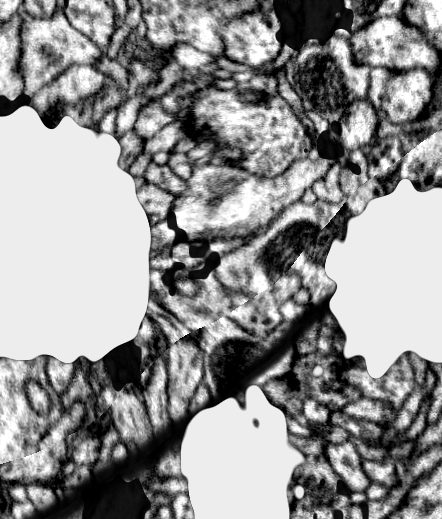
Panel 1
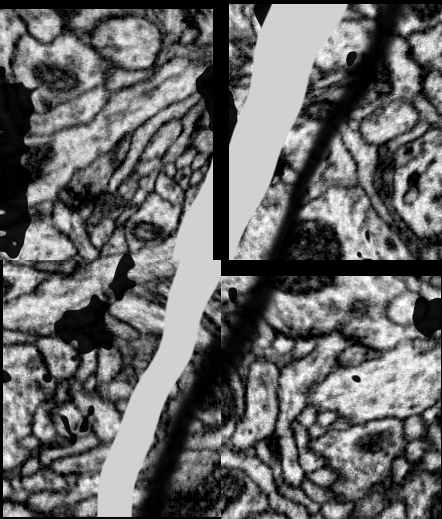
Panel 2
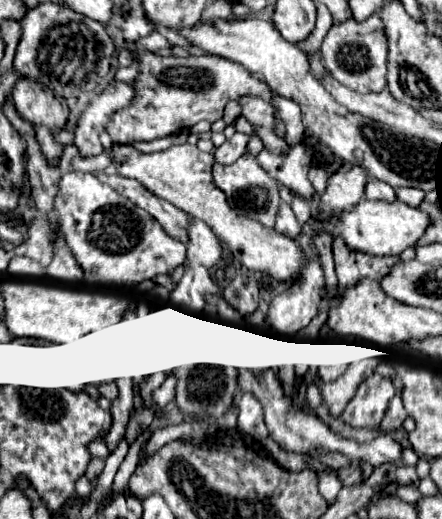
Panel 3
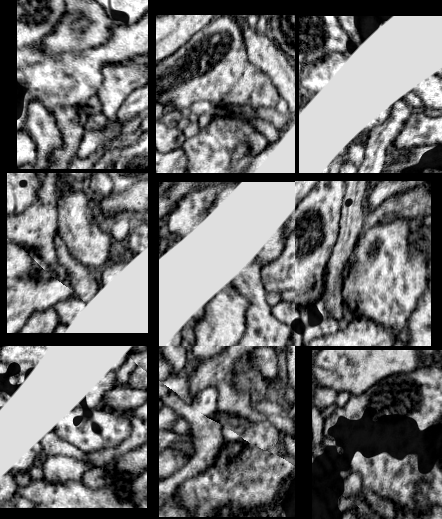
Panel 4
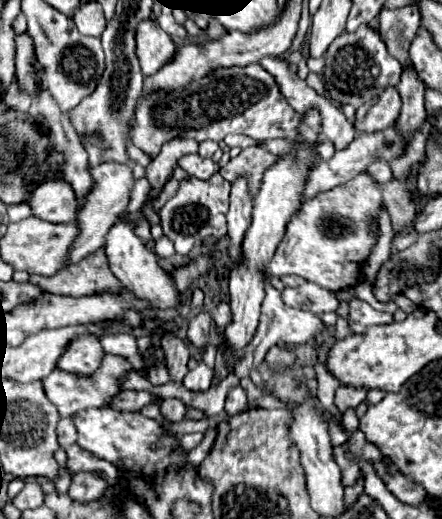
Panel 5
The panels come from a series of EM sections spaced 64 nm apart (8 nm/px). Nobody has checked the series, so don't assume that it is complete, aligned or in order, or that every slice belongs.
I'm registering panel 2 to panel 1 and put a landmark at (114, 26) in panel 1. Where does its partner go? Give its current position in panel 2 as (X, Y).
(151, 42)

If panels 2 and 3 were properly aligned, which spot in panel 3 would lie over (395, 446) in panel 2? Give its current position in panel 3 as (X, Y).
(21, 405)

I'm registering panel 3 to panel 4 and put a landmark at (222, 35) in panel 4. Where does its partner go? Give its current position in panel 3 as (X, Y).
(177, 67)

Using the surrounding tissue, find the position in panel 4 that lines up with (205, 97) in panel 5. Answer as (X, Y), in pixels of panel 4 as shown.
(179, 62)

